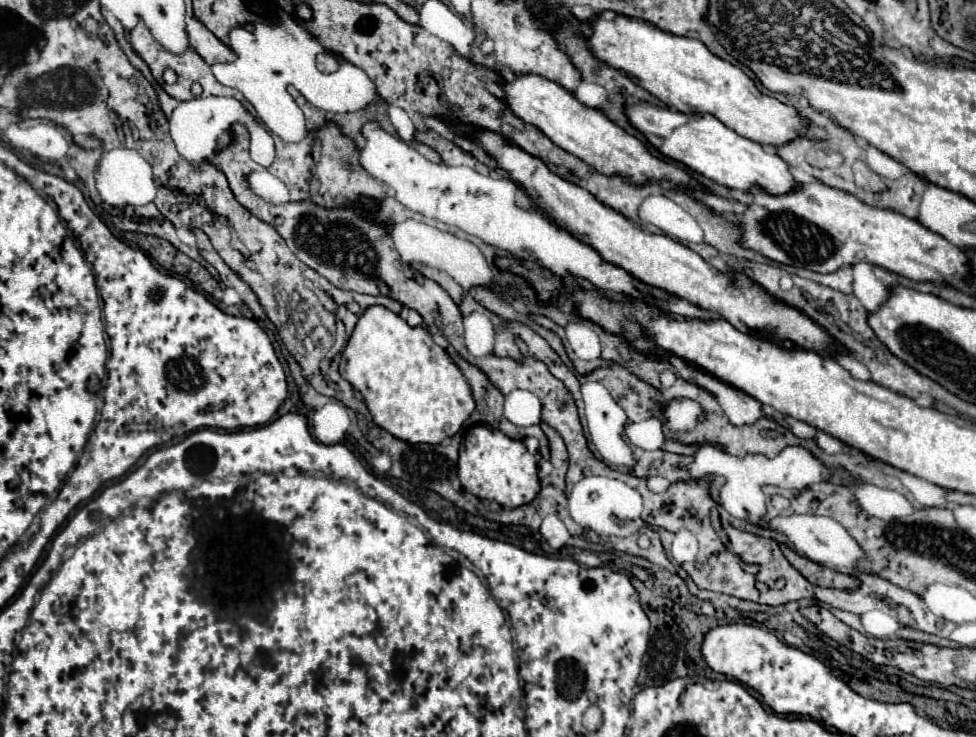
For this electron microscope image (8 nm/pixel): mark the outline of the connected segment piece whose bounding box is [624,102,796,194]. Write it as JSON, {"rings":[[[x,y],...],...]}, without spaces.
{"rings":[[[626,104],[624,114],[628,122],[646,136],[646,140],[666,158],[672,158],[686,168],[722,184],[748,192],[752,186],[760,186],[770,194],[786,194],[796,186],[786,162],[772,150],[758,142],[752,142],[710,114],[684,114],[654,104]]]}

